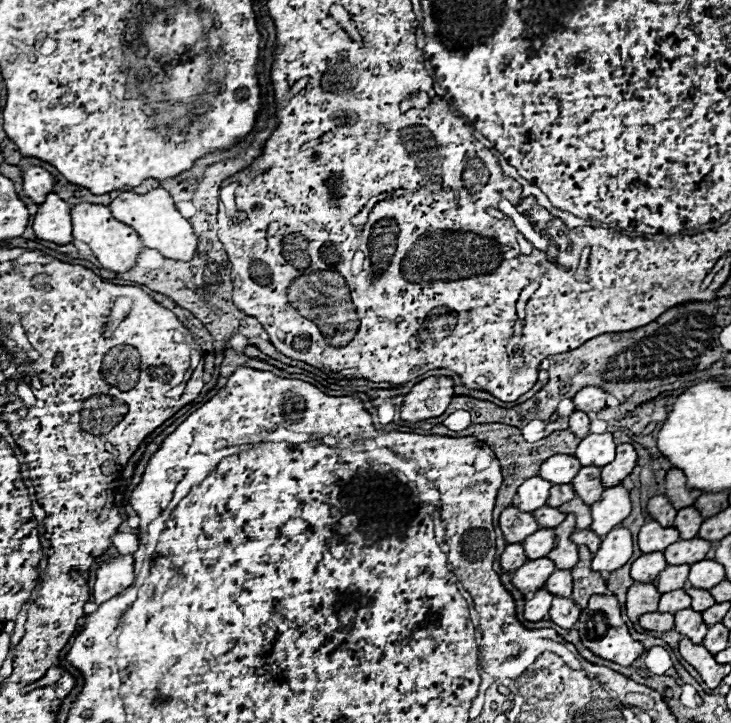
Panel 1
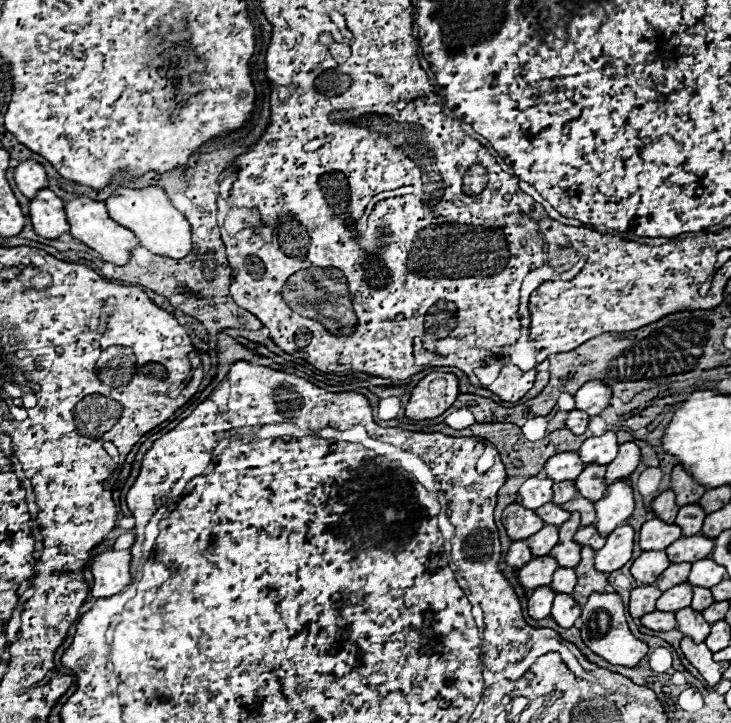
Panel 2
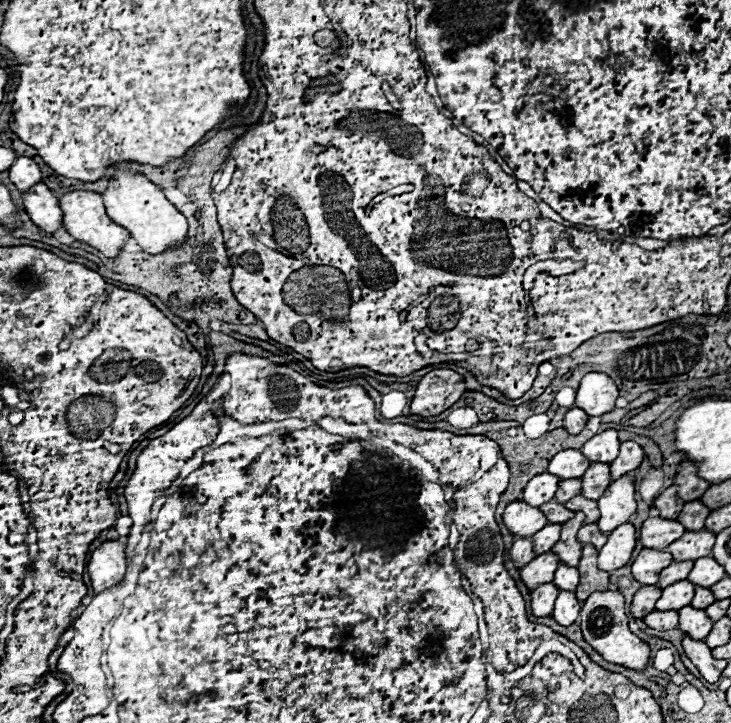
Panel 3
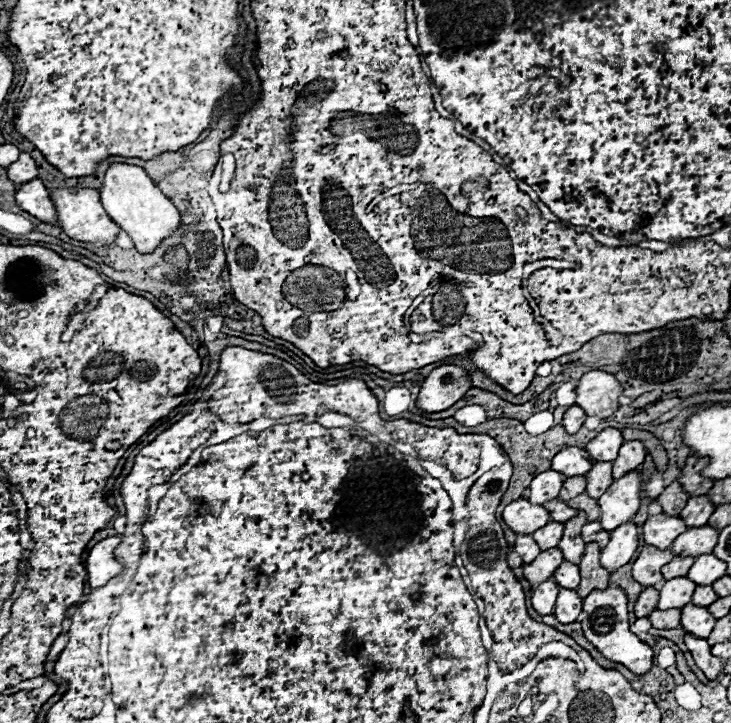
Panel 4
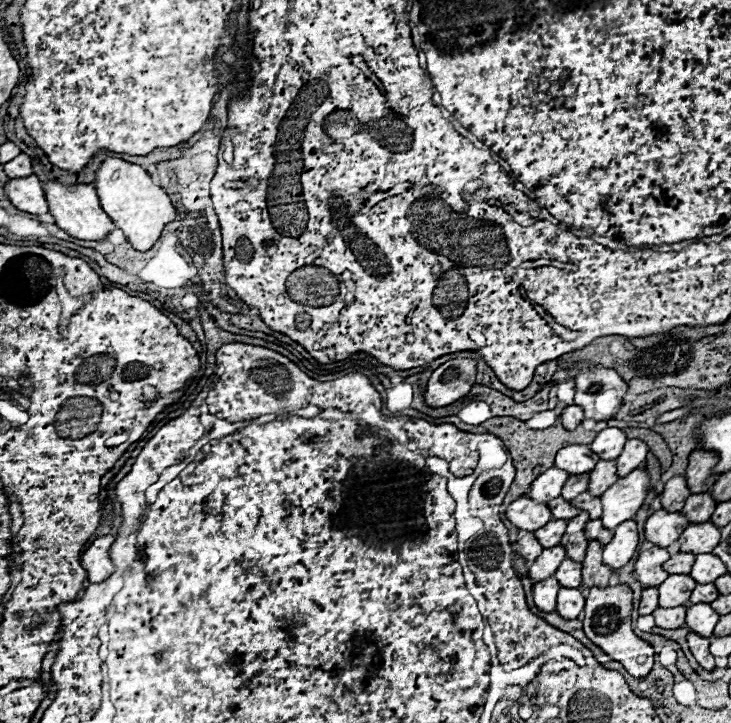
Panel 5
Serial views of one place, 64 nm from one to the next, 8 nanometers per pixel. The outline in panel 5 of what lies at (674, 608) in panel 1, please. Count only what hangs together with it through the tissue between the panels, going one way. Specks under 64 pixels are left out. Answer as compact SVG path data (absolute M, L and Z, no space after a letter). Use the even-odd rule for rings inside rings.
M672 574L668 580L664 580L658 586L660 606L662 608L674 608L674 606L686 604L694 586L696 586L696 582L692 582L692 578L688 578L688 574Z

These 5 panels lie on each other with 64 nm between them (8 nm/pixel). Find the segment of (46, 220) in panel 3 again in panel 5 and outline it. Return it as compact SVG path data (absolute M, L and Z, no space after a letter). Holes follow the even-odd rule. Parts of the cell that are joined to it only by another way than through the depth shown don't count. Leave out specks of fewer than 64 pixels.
M34 174L28 178L10 178L4 186L4 194L22 212L36 216L48 212L42 182Z

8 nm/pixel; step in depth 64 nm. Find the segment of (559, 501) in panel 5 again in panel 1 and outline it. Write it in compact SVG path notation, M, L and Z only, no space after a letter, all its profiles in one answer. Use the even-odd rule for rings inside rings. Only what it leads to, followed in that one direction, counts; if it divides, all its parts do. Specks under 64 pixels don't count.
M542 506L540 510L534 510L532 514L540 522L542 528L554 528L560 522L564 522L564 518L566 518L566 514L560 514L560 510L554 506Z

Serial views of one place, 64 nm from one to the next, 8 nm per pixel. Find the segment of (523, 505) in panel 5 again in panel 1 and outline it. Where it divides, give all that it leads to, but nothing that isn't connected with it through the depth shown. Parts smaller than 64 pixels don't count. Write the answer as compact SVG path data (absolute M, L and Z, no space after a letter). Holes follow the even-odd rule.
M508 506L500 514L500 528L506 542L522 542L524 538L540 530L540 524L536 522L536 518L532 518L530 512L520 512L516 506Z

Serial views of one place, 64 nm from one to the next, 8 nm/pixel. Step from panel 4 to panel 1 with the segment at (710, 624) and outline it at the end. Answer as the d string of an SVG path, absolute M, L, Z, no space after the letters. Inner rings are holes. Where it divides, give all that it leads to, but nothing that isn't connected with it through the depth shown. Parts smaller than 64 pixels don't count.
M688 608L688 610L678 610L674 616L676 616L674 630L680 632L682 636L688 636L696 644L702 644L708 626L704 626L704 620L700 618L700 614Z

